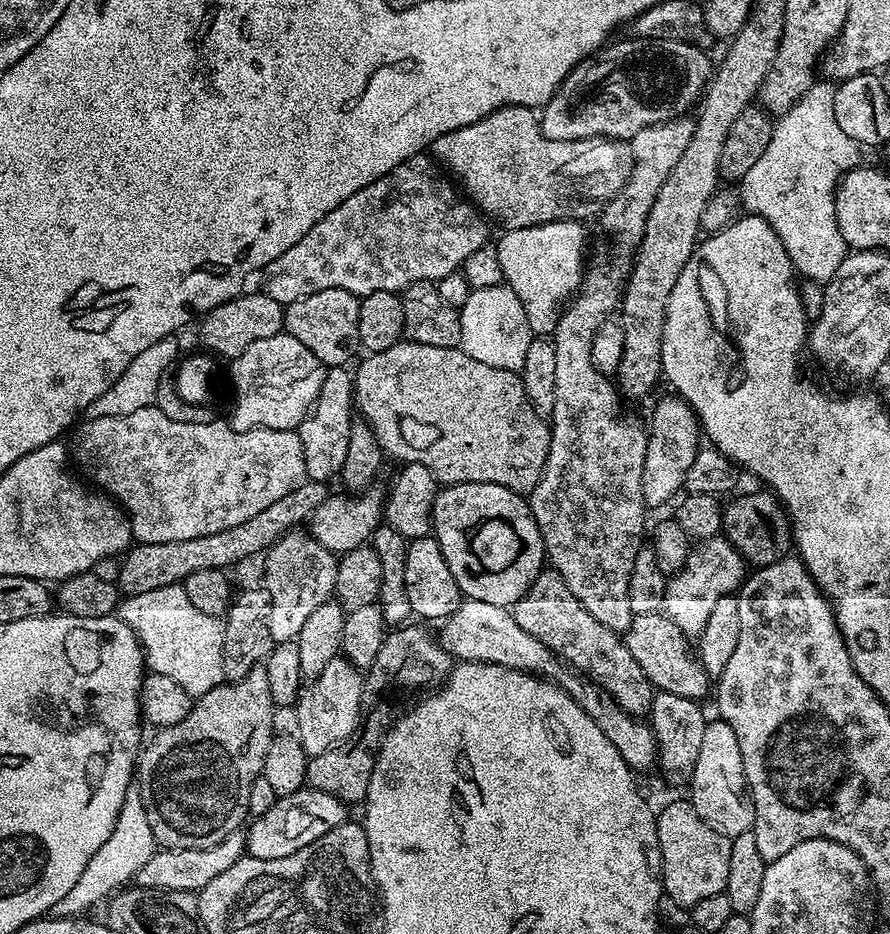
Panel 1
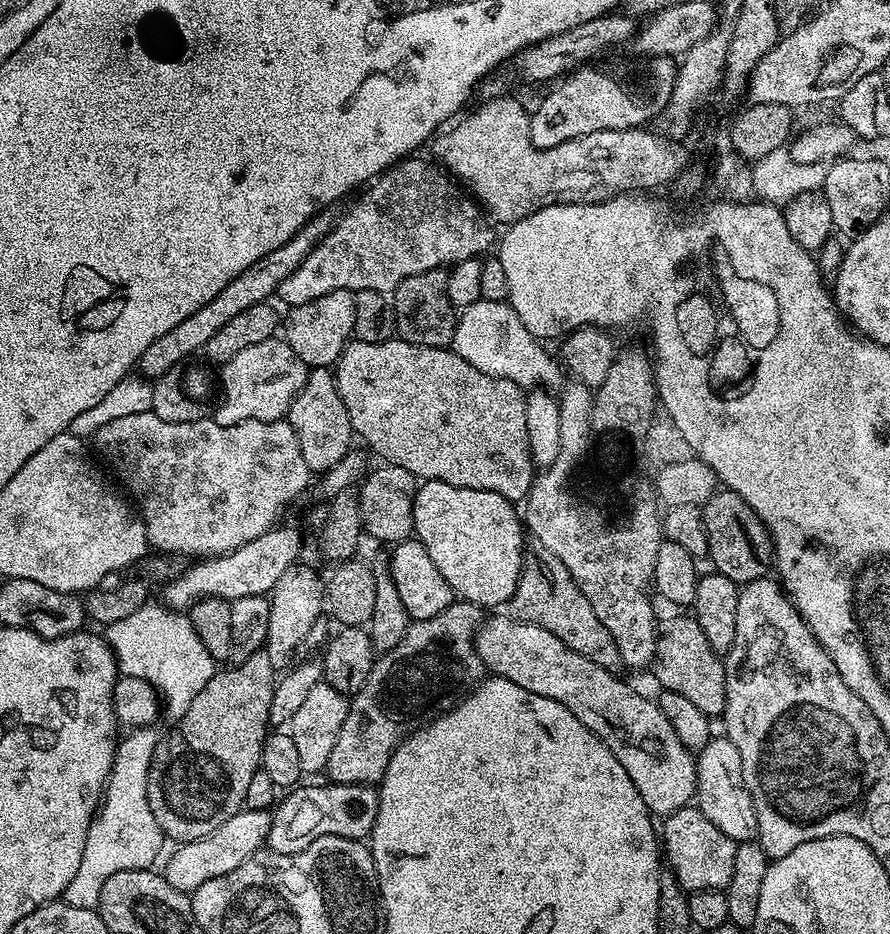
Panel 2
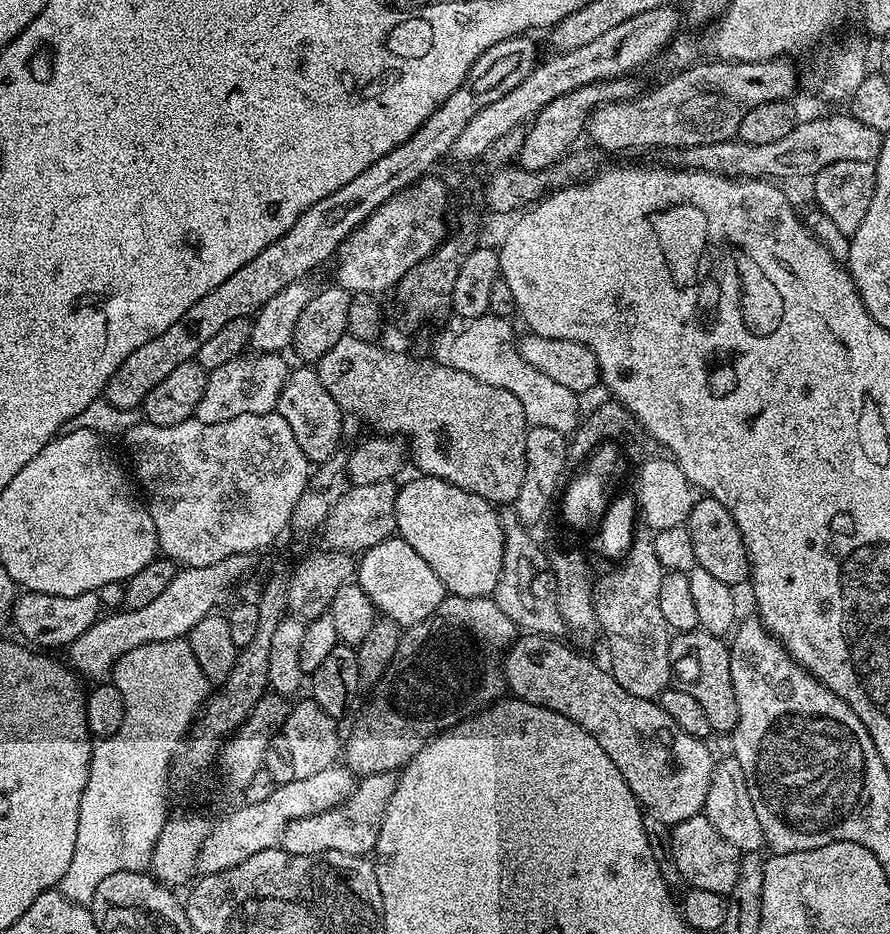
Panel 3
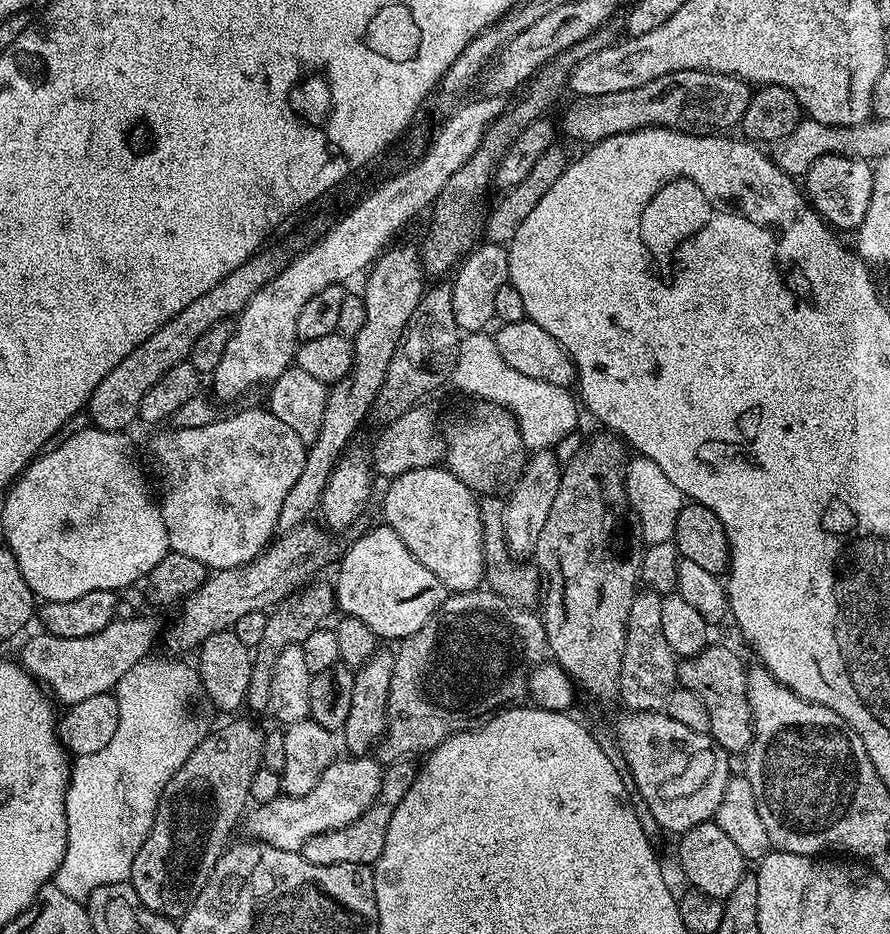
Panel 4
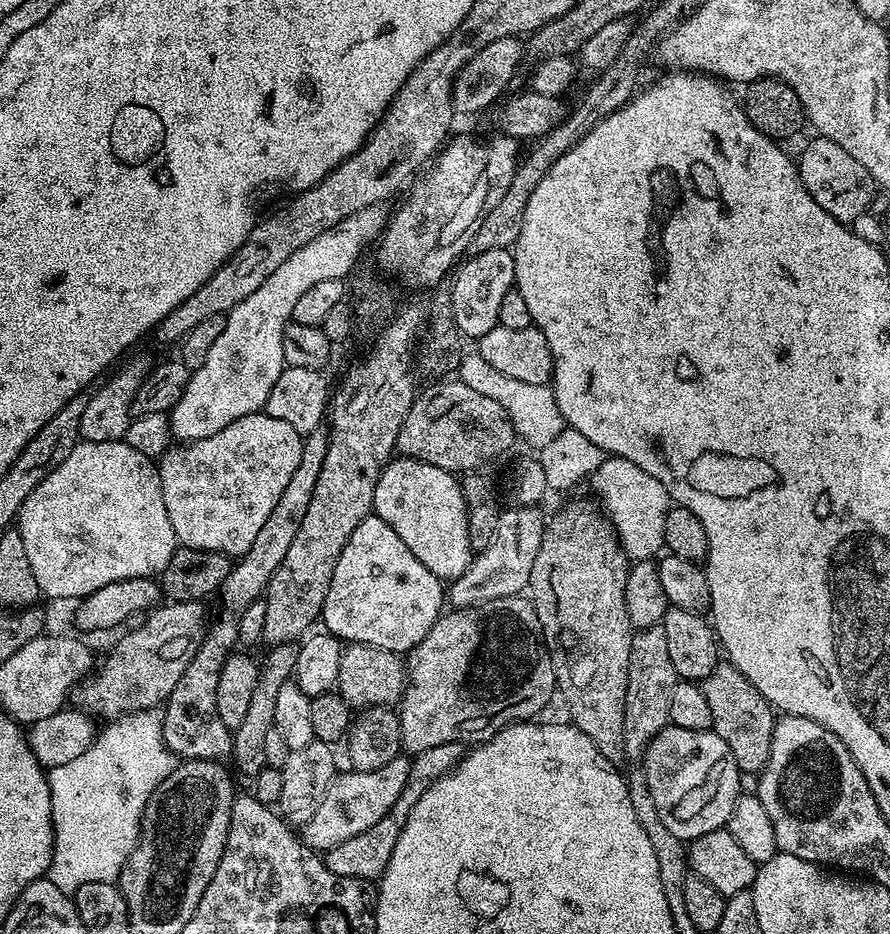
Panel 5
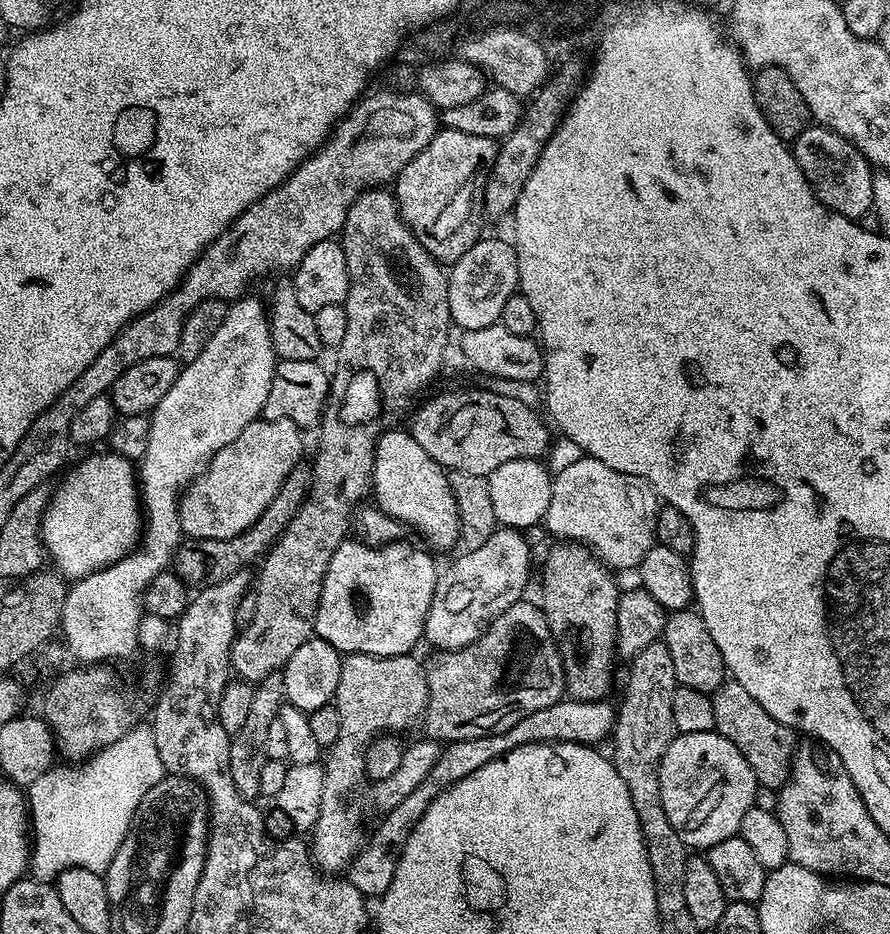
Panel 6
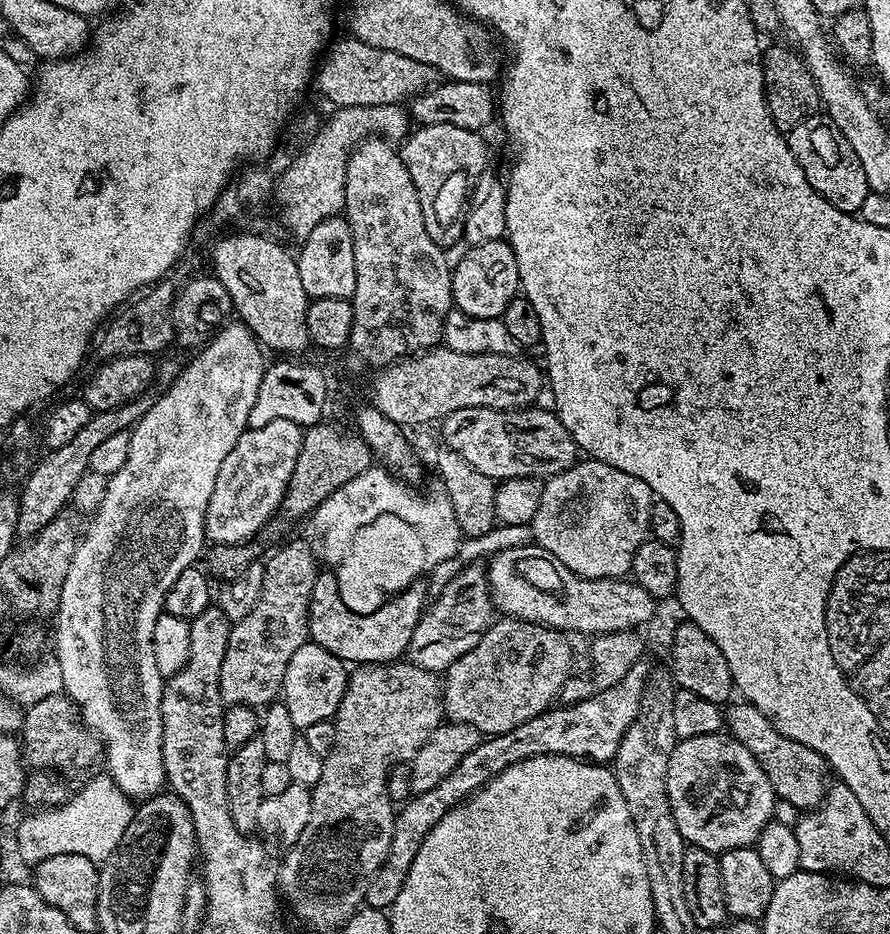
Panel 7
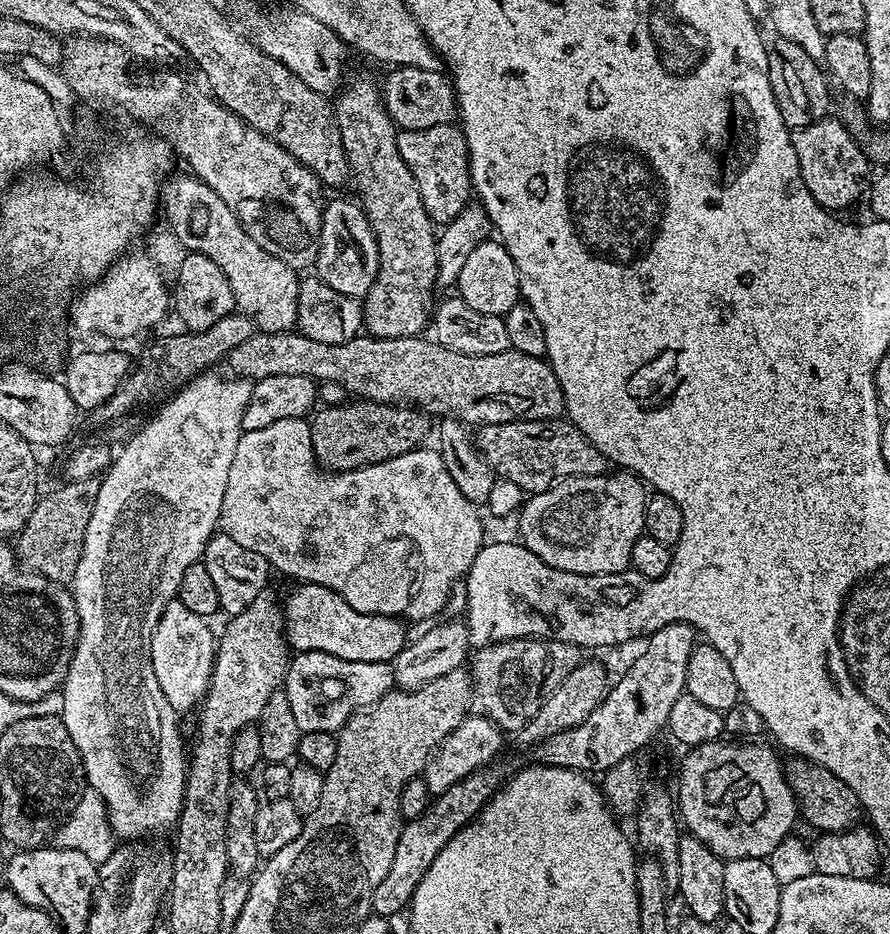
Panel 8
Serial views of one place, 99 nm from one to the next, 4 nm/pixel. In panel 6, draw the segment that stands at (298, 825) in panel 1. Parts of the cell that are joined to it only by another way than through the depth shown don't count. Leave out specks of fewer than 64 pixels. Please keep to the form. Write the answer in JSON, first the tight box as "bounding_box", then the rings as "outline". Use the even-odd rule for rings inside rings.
{"bounding_box":[346,698,617,898],"outline":[[[561,698],[557,704],[546,706],[546,710],[534,710],[534,714],[526,714],[510,730],[502,734],[490,734],[482,738],[473,740],[454,740],[451,741],[441,751],[438,762],[430,774],[398,806],[393,812],[387,813],[383,817],[384,821],[376,828],[376,833],[367,837],[366,843],[357,856],[352,860],[352,865],[346,869],[346,878],[356,889],[365,896],[365,898],[379,898],[383,896],[384,891],[390,886],[394,878],[396,863],[400,860],[400,855],[404,853],[406,842],[414,830],[414,826],[426,814],[430,802],[438,798],[450,786],[454,786],[466,774],[474,774],[486,762],[490,762],[499,756],[505,756],[510,750],[518,746],[527,744],[557,744],[558,742],[574,742],[578,744],[587,744],[589,746],[600,746],[600,743],[607,741],[612,735],[612,729],[616,727],[617,709],[612,708],[607,699],[596,701],[580,701],[571,698]]]}

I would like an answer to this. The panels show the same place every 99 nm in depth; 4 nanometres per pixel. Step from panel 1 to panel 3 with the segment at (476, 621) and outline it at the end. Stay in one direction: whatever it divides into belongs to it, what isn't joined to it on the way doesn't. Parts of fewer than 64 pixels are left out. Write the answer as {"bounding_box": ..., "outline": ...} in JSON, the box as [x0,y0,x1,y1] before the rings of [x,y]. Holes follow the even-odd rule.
{"bounding_box":[504,634,714,825],"outline":[[[548,634],[521,635],[504,653],[507,691],[515,699],[554,710],[589,732],[594,742],[598,742],[598,746],[602,746],[602,750],[610,754],[610,762],[618,766],[622,778],[626,778],[630,790],[640,801],[645,813],[654,815],[669,825],[686,822],[686,818],[701,815],[714,767],[714,755],[707,748],[709,745],[686,734],[686,730],[682,730],[682,726],[678,726],[678,722],[674,722],[674,718],[670,718],[670,714],[666,714],[666,710],[662,710],[656,700],[638,698],[630,694],[630,690],[622,690],[622,686],[618,686],[607,667],[599,668],[590,657],[560,643],[564,642]]]}

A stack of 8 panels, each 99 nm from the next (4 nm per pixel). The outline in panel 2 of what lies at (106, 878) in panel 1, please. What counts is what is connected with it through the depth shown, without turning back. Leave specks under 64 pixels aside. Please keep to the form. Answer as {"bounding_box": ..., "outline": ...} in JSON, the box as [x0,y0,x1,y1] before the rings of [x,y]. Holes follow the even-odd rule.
{"bounding_box":[62,726,166,909],"outline":[[[145,726],[127,733],[128,737],[121,739],[116,745],[114,762],[108,775],[108,782],[104,785],[104,795],[92,817],[92,825],[86,834],[86,846],[82,850],[82,862],[78,862],[78,874],[70,878],[70,886],[66,886],[62,897],[63,903],[75,908],[95,909],[100,902],[102,886],[110,874],[118,874],[122,870],[138,870],[139,868],[151,869],[160,852],[160,847],[166,844],[166,837],[160,831],[158,822],[154,822],[154,814],[150,811],[148,801],[148,771],[152,761],[152,752],[156,748],[158,739],[157,729],[152,726]]]}

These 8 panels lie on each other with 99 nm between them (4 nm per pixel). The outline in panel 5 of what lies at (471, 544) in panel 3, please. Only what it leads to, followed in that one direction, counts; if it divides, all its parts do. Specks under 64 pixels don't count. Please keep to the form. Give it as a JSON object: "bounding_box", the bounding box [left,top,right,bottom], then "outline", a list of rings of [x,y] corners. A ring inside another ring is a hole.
{"bounding_box":[372,456,474,582],"outline":[[[409,456],[389,459],[374,486],[372,512],[406,542],[410,554],[441,582],[457,580],[474,555],[466,524],[466,502],[455,475]]]}

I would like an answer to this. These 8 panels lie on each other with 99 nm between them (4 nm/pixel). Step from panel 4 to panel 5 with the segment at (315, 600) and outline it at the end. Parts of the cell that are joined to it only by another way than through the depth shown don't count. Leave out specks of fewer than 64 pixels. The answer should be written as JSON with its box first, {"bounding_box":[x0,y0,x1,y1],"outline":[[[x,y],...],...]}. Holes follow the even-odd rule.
{"bounding_box":[232,642,298,778],"outline":[[[294,642],[273,645],[266,658],[261,659],[258,683],[254,686],[253,696],[250,698],[249,707],[240,726],[233,731],[232,737],[232,759],[240,773],[254,778],[266,766],[265,746],[266,734],[272,727],[275,727],[274,711],[275,699],[281,686],[289,683],[295,673],[298,660],[298,646]]]}

